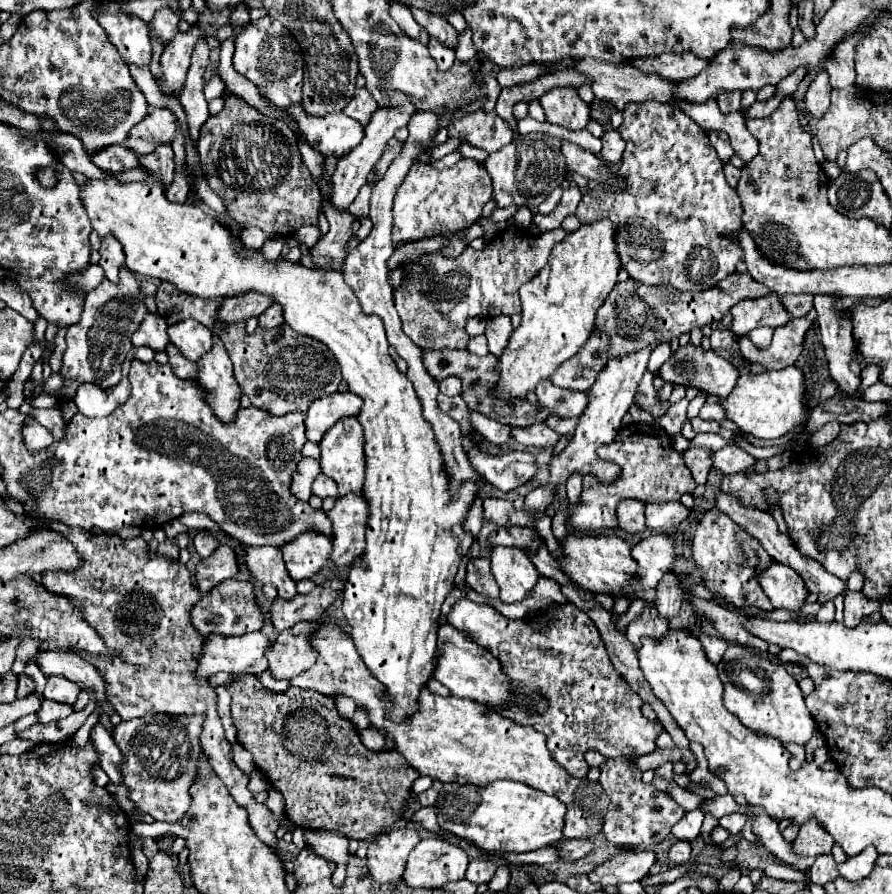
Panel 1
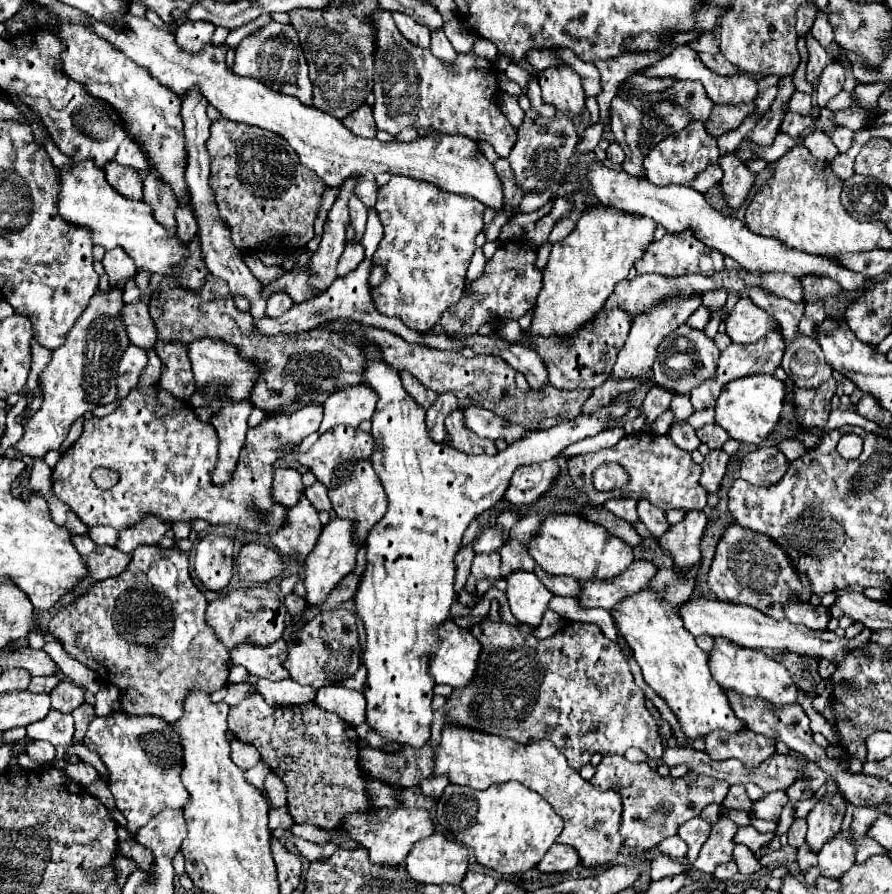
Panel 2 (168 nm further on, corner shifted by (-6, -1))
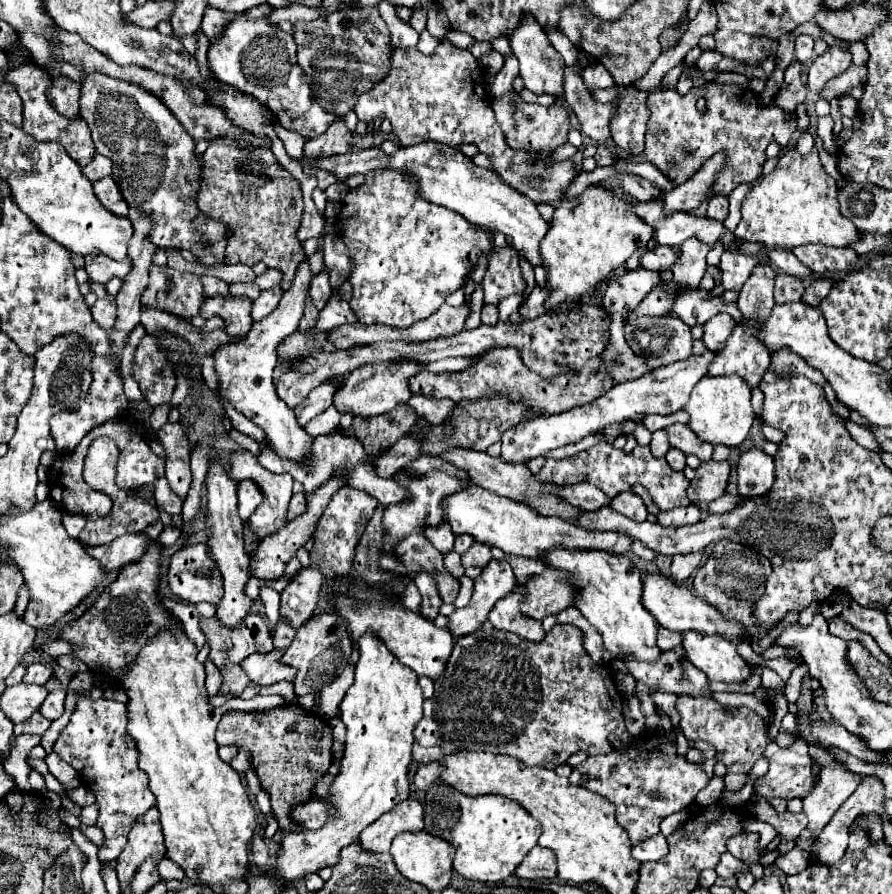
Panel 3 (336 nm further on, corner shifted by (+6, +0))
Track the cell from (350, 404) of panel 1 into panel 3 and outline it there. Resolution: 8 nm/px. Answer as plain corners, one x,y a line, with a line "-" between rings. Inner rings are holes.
445,358
437,362
413,362
413,360
403,360
403,362
389,362
389,364
371,364
357,368
349,374
347,384
337,390
333,406
345,414
351,412
353,416
379,416
389,410
393,410
397,404
407,402
413,394
409,390
409,378
419,374
421,370
429,370
433,374
443,374
443,372
461,372
473,366
477,358

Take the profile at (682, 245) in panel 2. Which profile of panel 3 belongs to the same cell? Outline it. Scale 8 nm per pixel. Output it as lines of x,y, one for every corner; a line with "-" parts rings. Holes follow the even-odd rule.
655,246
653,250
645,252
641,256
641,266
647,268
647,270
665,270
669,266
673,266
677,260
677,248
671,248
671,246

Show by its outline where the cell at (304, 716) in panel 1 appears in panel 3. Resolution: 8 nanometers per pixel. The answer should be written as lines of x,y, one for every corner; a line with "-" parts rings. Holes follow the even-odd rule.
285,704
281,708
275,710
265,710
265,712
227,712
217,728
217,744
225,746
225,744
237,744
237,746
245,746
251,752
253,758
253,770
263,786
265,792
269,792
271,796
271,808
273,814
279,822
279,826
283,830
301,830
301,826
297,826
291,818
289,812
295,804
305,802
311,798
311,788
315,784
315,780
319,776
323,776
331,764
331,744
333,744
333,736
331,736
331,726
319,718
317,714
303,710
301,706
295,704

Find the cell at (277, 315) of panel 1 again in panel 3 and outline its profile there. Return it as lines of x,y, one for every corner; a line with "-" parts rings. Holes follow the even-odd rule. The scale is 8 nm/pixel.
275,286
275,288
271,288
271,290
263,290
261,296
259,296
259,298
255,300
255,304
253,304
253,312
251,312
253,320
259,322
261,318
267,318
267,316
277,308
281,296
283,296
283,290
281,290
279,286

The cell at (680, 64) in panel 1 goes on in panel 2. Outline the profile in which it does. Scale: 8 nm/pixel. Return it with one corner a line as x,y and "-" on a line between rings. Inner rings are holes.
699,53
699,59
703,61
703,65
719,75
735,75
737,73
737,67
733,67
721,53
717,55
705,55
705,53

